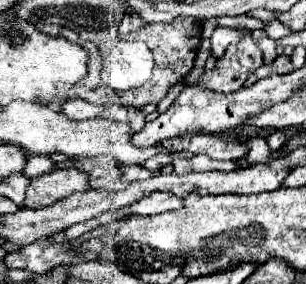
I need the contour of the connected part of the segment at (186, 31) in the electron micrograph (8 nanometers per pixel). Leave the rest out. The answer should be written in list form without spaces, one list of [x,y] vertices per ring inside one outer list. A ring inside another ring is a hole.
[[[176,17],[172,23],[144,25],[140,31],[136,31],[132,35],[134,35],[134,39],[140,39],[150,47],[150,51],[154,53],[156,65],[154,65],[152,79],[148,79],[140,89],[134,89],[132,93],[120,93],[120,97],[116,97],[116,103],[144,107],[148,103],[158,103],[162,97],[166,97],[168,89],[174,83],[182,81],[190,73],[190,69],[194,67],[196,51],[202,41],[202,21],[194,19],[194,17]]]

